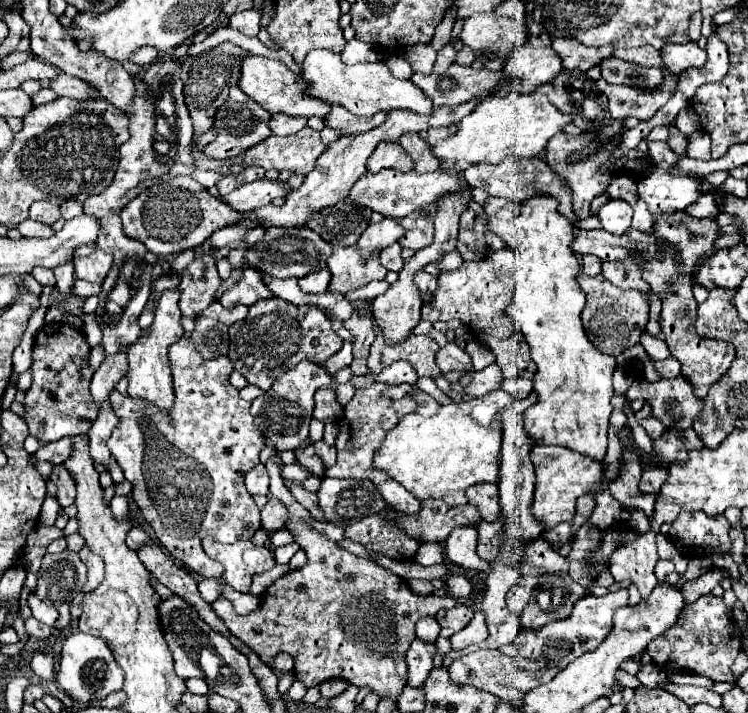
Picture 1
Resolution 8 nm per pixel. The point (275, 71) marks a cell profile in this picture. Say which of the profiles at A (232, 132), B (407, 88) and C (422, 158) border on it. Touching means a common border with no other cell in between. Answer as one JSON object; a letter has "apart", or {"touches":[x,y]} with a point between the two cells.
{"A":{"touches":[254,100]},"B":{"touches":[313,96]},"C":"apart"}

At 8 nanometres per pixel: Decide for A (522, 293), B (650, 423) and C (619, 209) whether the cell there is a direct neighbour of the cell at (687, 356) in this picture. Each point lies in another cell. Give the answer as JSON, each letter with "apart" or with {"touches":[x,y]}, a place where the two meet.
{"A":{"touches":[572,249]},"B":"apart","C":{"touches":[615,233]}}

